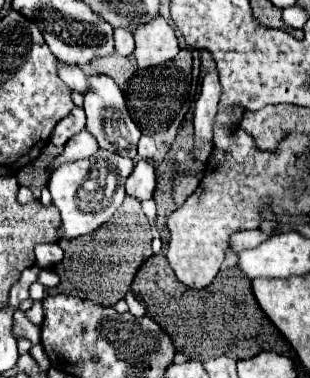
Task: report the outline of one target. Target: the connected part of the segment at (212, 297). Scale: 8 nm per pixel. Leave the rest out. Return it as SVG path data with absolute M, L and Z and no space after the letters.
M164 252L152 254L136 272L132 282L132 294L138 302L146 306L146 316L158 322L172 338L174 348L190 360L204 362L216 356L246 360L260 352L280 350L280 344L280 352L294 358L290 342L262 312L254 298L252 282L238 266L220 270L210 286L196 290L178 282Z

